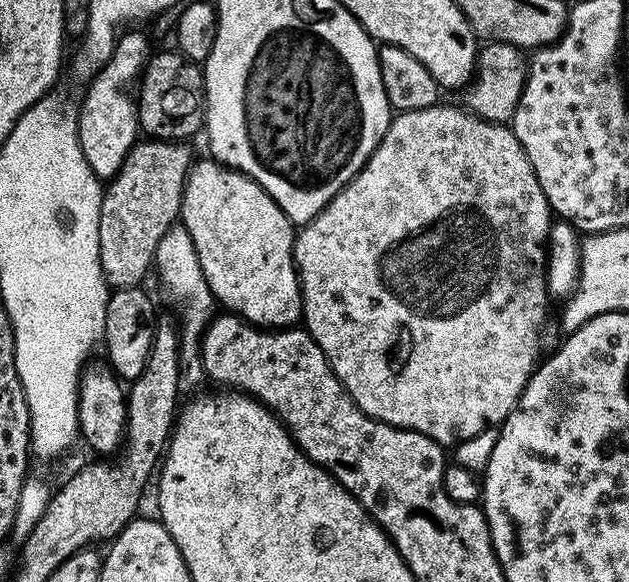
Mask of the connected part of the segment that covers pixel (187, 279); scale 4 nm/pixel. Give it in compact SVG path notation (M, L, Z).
M175 226L166 231L164 238L160 238L160 246L154 255L154 264L156 265L156 272L158 268L159 278L162 279L163 290L170 295L171 302L182 311L182 320L180 316L180 331L182 334L180 358L184 362L189 361L190 352L198 354L202 351L202 336L206 333L206 327L209 326L216 315L216 301L212 290L208 286L208 282L204 278L204 270L200 266L200 258L196 254L196 246L192 242L192 238L186 228Z

